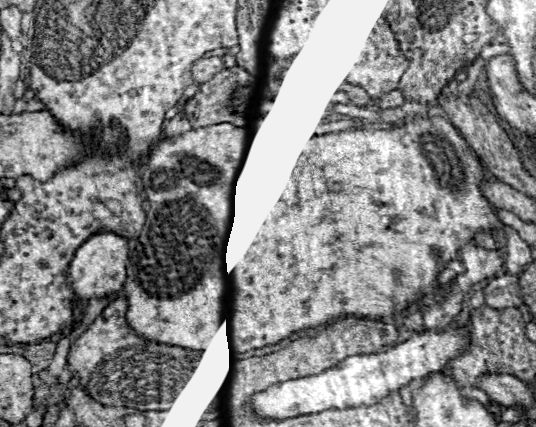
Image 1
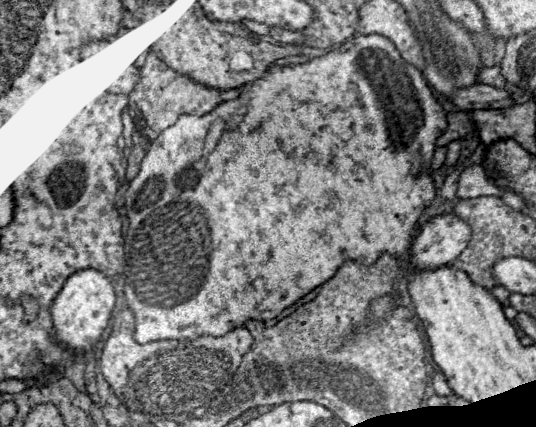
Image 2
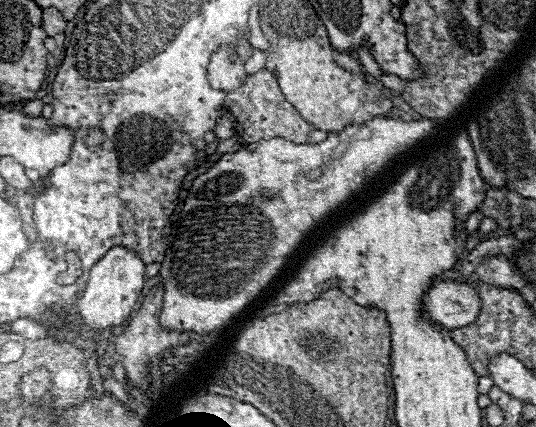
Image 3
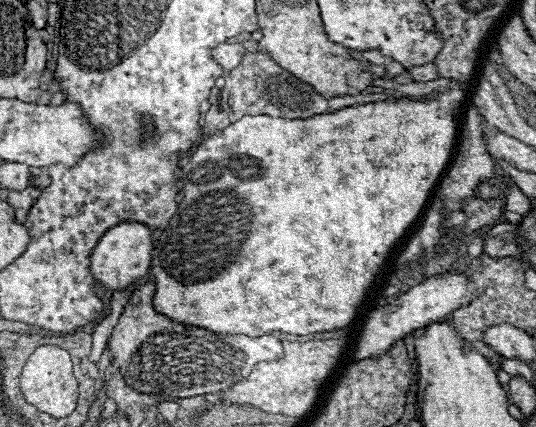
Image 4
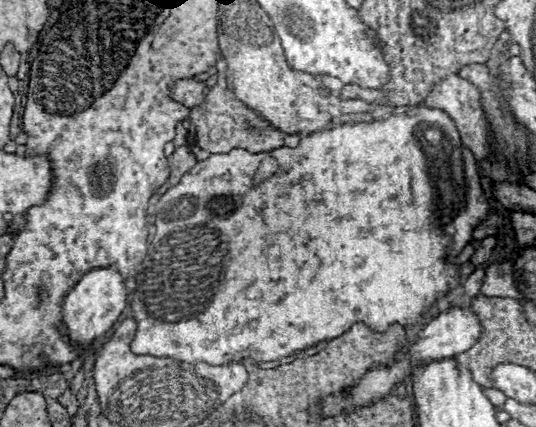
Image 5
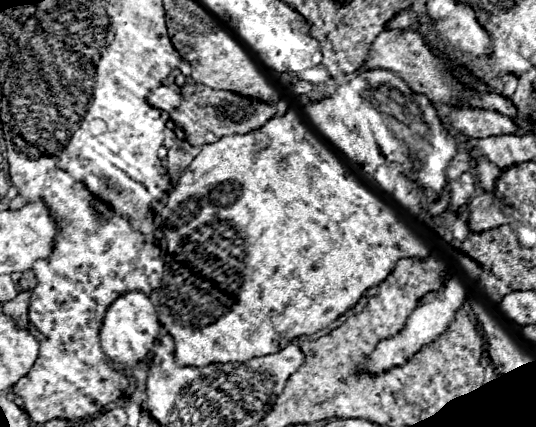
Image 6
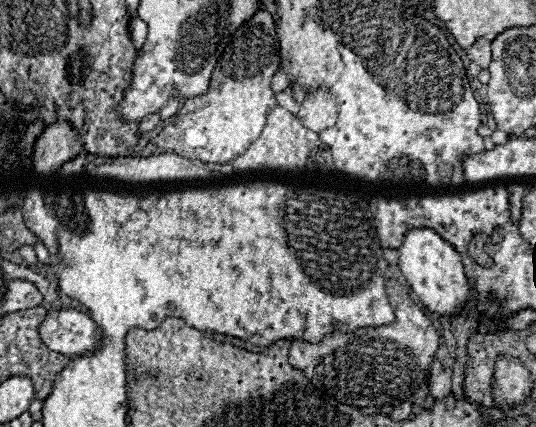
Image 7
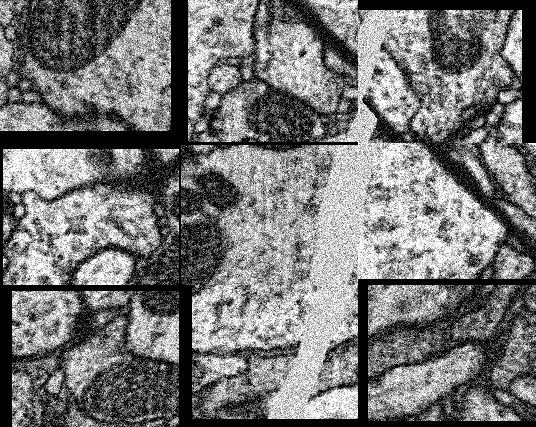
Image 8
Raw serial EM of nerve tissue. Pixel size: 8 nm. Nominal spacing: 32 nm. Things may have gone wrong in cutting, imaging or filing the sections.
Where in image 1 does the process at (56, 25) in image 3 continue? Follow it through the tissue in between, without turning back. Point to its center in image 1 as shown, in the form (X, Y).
(11, 18)

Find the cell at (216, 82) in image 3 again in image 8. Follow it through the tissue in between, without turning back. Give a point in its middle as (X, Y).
(223, 79)

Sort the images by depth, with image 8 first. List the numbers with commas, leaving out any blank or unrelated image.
8, 1, 4, 6, 5, 2, 7, 3

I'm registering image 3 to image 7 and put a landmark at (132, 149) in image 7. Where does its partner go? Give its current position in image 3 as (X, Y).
(419, 113)

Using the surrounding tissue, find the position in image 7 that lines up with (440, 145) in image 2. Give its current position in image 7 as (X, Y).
(39, 243)

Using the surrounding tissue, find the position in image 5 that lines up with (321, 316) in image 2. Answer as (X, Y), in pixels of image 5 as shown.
(318, 374)

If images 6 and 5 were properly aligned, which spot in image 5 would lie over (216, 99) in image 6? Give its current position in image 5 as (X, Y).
(239, 110)

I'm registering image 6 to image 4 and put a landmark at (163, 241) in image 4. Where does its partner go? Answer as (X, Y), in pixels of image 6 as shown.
(163, 298)

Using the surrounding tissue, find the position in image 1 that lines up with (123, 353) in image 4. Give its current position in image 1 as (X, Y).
(87, 363)

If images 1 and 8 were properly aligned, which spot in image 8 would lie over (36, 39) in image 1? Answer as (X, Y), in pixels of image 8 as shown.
(28, 27)

